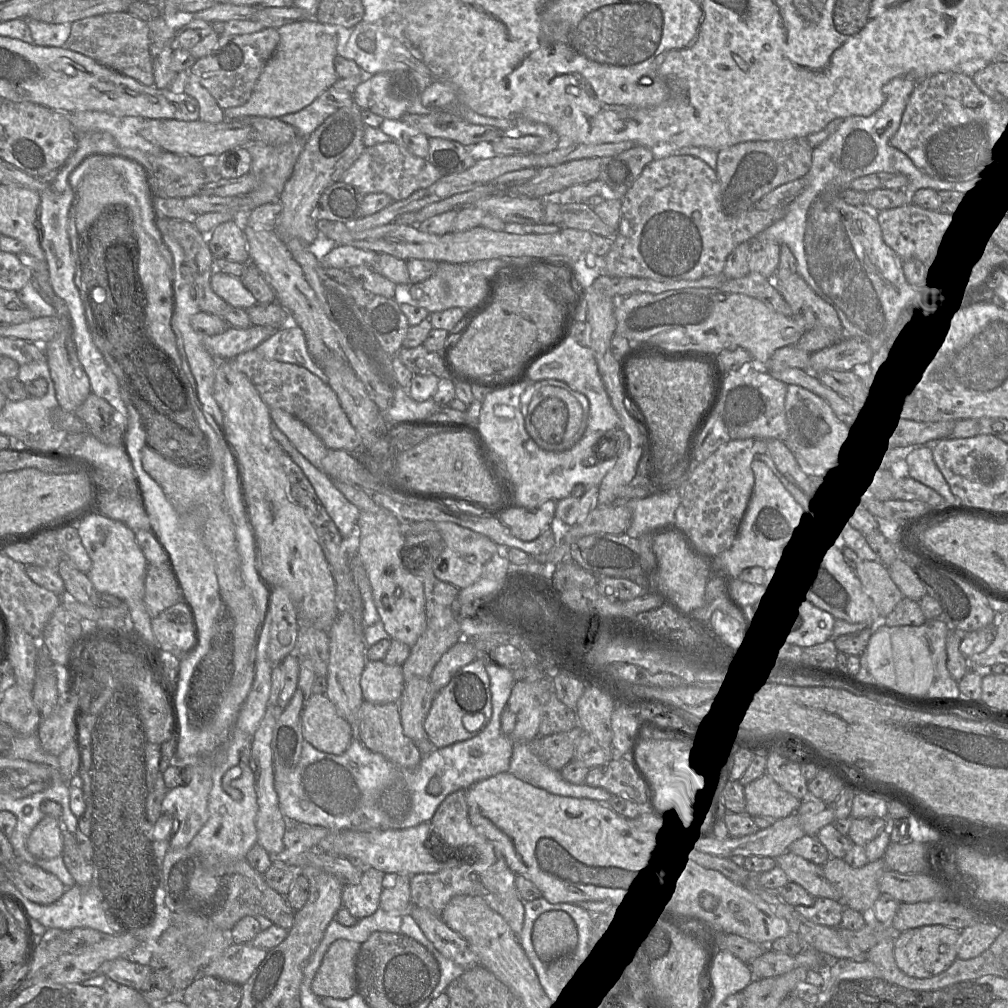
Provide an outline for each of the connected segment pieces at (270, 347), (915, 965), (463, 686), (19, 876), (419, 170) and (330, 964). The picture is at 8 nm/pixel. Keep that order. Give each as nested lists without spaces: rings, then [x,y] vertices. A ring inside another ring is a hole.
[[[295,321],[277,329],[269,339],[262,342],[255,350],[266,360],[304,367],[329,385],[328,377],[310,356],[303,330]]]
[[[928,925],[898,933],[894,945],[897,966],[914,978],[931,978],[944,972],[957,959],[961,931],[944,925]]]
[[[476,658],[459,669],[449,683],[435,694],[424,721],[424,729],[432,744],[437,748],[442,748],[472,738],[488,724],[491,716],[492,702],[489,676],[485,669],[485,663]],[[466,715],[471,715],[467,723],[472,725],[476,731],[468,731],[464,726],[463,718]]]
[[[17,857],[15,869],[4,869],[5,878],[32,902],[47,905],[62,897],[66,887],[54,875]]]
[[[391,141],[366,147],[360,157],[344,172],[340,181],[353,186],[363,195],[385,193],[393,201],[399,201],[419,189],[429,187],[441,177],[441,172],[427,159],[413,155],[405,146]]]
[[[346,939],[329,946],[312,981],[314,994],[320,998],[348,999],[357,993],[356,959],[360,946]]]

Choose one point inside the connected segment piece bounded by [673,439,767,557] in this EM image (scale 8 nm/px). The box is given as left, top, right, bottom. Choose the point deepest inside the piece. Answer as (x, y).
(714, 498)

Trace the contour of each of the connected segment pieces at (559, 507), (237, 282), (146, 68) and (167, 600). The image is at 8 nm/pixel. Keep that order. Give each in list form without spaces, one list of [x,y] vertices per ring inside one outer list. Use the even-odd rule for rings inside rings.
[[[577,485],[571,494],[557,501],[555,516],[565,527],[571,527],[582,521],[597,505],[599,486]]]
[[[215,270],[210,283],[212,290],[231,306],[248,309],[258,303],[240,278]]]
[[[128,11],[106,13],[72,22],[71,32],[64,47],[90,57],[143,85],[154,86],[148,23]]]
[[[170,564],[148,565],[145,576],[144,604],[151,617],[182,599],[182,590]]]

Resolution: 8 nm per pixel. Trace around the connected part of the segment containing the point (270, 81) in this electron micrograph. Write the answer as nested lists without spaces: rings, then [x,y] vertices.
[[[316,18],[302,19],[278,28],[280,37],[278,46],[263,69],[249,100],[241,106],[223,109],[225,119],[255,116],[280,118],[285,114],[298,112],[318,99],[339,78],[334,67],[338,28],[343,27],[325,25]]]

